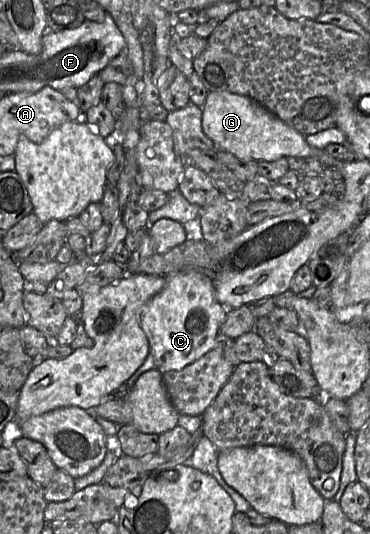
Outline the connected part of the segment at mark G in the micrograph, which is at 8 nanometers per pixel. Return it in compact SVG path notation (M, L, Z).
M228 91L209 92L202 106L202 128L219 149L242 159L272 162L289 157L317 157L326 152L310 146L306 137L249 97Z

